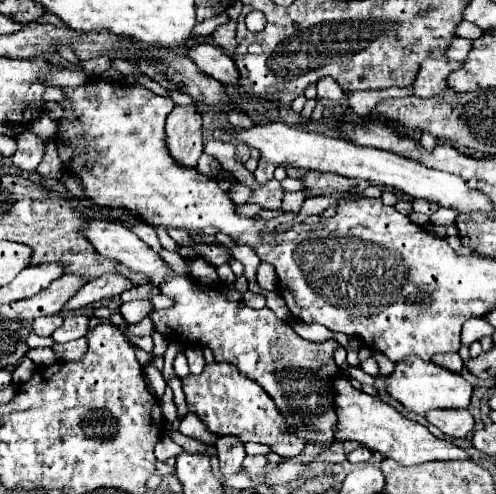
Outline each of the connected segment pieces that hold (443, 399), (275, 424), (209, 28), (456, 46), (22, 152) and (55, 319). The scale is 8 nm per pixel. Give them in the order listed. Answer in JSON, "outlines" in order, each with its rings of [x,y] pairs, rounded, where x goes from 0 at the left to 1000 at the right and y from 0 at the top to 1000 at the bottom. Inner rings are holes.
{"outlines":[[[[825,721],[796,737],[792,757],[780,765],[780,794],[817,822],[817,830],[837,838],[861,838],[873,826],[942,826],[954,785],[929,761],[881,741],[873,733],[857,733],[841,721]]],[[[429,733],[417,737],[413,749],[401,761],[381,757],[369,773],[369,794],[377,806],[381,830],[438,883],[470,879],[486,895],[518,895],[534,899],[542,907],[554,907],[546,915],[591,927],[611,919],[619,895],[595,879],[583,874],[575,846],[558,830],[546,802],[510,769],[490,761],[470,737],[458,733]]],[[[442,28],[442,32],[429,32],[429,36],[413,40],[413,45],[401,45],[401,49],[393,49],[393,57],[389,57],[389,73],[421,73],[438,53],[454,49],[458,40],[462,40],[458,28]]],[[[913,77],[913,85],[909,85],[905,101],[897,105],[897,113],[905,121],[925,121],[929,126],[929,121],[942,117],[946,101],[950,101],[950,81],[942,81],[942,77]]],[[[58,259],[34,267],[34,304],[24,318],[26,332],[42,344],[67,348],[87,320],[87,283],[71,275]]],[[[107,636],[107,640],[83,640],[83,644],[71,644],[63,664],[71,676],[79,680],[103,680],[119,660],[127,656],[127,640],[123,636]]]]}

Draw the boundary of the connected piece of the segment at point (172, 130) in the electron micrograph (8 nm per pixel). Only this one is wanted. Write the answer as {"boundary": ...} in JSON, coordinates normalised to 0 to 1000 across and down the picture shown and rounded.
{"boundary":[[[397,211],[353,215],[345,223],[337,235],[337,296],[357,328],[381,332],[381,340],[397,336],[397,324],[409,312],[405,223]]]}

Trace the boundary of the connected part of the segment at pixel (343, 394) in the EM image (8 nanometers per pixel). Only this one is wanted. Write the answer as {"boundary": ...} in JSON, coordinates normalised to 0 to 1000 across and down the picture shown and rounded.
{"boundary":[[[683,761],[671,773],[671,789],[675,789],[675,830],[679,830],[679,862],[671,866],[671,879],[679,891],[688,895],[716,891],[728,903],[740,903],[752,915],[768,915],[772,923],[792,927],[813,943],[837,943],[845,935],[869,935],[869,931],[946,927],[933,907],[921,907],[901,891],[877,887],[857,862],[817,846],[792,822],[712,785],[700,765]]]}

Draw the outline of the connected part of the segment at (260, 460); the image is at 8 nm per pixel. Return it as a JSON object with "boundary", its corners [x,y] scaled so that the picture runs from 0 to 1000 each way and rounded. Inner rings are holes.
{"boundary":[[[498,923],[490,935],[490,947],[494,947],[494,955],[526,964],[538,955],[538,939],[542,939],[538,923]]]}

